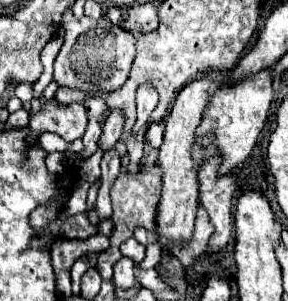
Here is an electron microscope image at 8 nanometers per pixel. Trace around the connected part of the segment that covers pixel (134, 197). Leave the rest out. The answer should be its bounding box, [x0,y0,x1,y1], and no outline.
[108,167,160,261]

